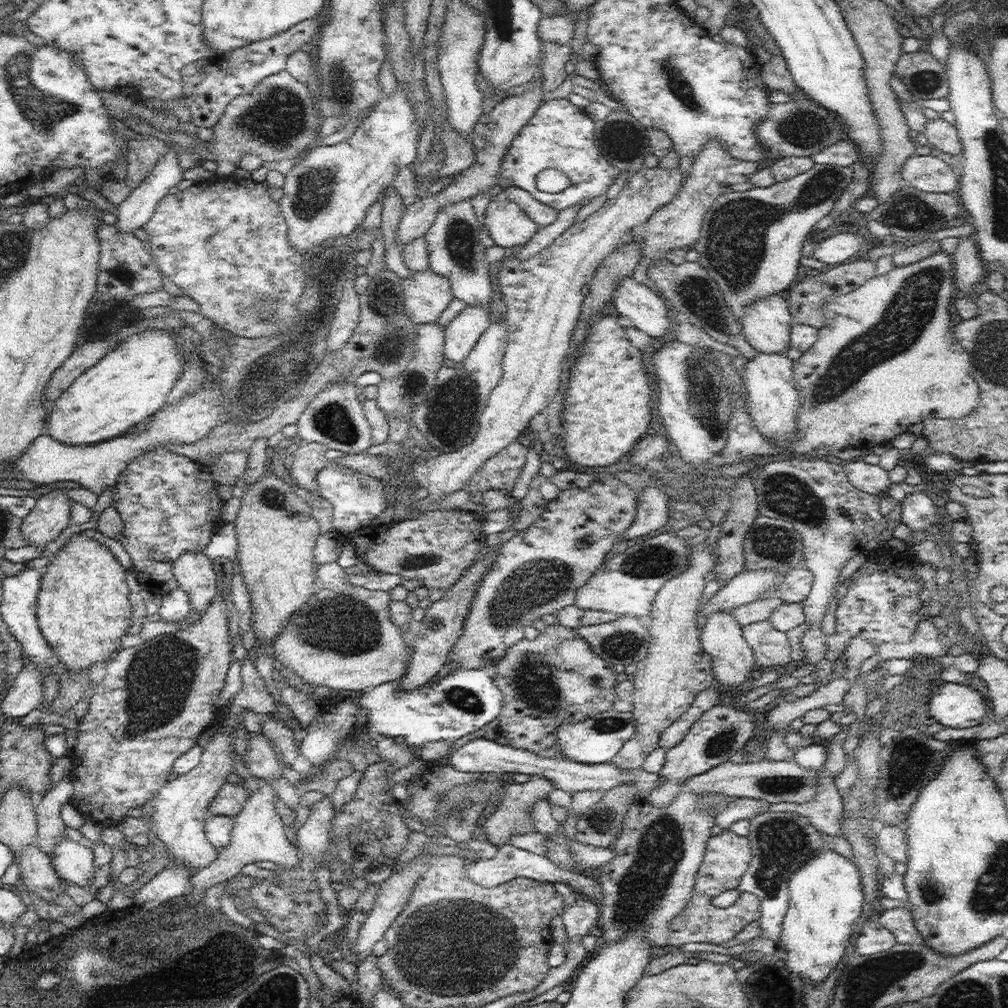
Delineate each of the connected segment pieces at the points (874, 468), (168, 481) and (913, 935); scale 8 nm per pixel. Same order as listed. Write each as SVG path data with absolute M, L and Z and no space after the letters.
M848 460L843 466L847 479L862 492L879 495L891 482L888 471L879 465L872 465L862 461Z
M164 447L149 450L131 460L126 470L117 476L112 505L117 508L124 523L119 542L132 560L130 570L136 573L142 586L149 589L147 593L162 595L178 587L178 581L173 575L173 562L185 552L202 552L223 524L221 508L224 501L218 498L217 487L218 483L211 477L206 465Z
M902 907L879 910L877 914L879 923L894 933L898 943L923 943L924 937L916 928L913 916L908 909Z

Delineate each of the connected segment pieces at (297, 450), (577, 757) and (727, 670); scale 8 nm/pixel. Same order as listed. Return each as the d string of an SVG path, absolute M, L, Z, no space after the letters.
M304 442L291 450L294 459L290 471L291 477L296 482L297 487L302 487L306 491L319 494L317 474L329 463L325 457L327 449L326 445L320 443Z
M610 708L606 712L600 712L589 716L586 720L576 724L566 724L566 720L558 727L558 748L564 758L582 763L609 762L622 749L622 745L634 737L636 722L632 712L621 713Z
M714 611L707 616L701 629L701 645L706 654L711 656L714 676L722 685L736 687L750 677L756 665L753 650L743 637L741 624L732 613Z

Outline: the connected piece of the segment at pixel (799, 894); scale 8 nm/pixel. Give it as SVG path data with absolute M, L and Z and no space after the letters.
M820 849L800 870L790 878L789 907L783 918L781 939L777 942L777 949L786 959L786 966L790 972L798 974L817 985L822 982L837 966L845 955L846 947L851 943L851 936L855 923L861 917L865 908L865 898L861 883L860 872L855 862L844 858L834 849Z

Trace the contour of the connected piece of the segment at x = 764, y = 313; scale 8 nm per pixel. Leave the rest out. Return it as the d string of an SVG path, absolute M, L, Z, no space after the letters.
M785 294L750 303L742 316L742 335L756 351L784 353L789 348L792 318Z

